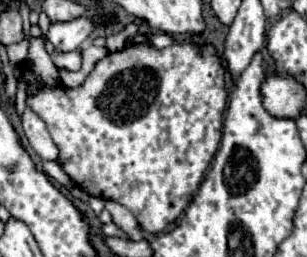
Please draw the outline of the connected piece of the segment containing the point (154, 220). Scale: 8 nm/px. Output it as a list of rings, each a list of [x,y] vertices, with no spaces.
[[[149,42],[131,44],[99,60],[79,88],[39,84],[29,62],[21,62],[19,70],[27,90],[27,108],[47,124],[53,142],[61,150],[61,168],[81,190],[89,196],[123,204],[133,212],[139,228],[149,234],[163,232],[181,216],[195,196],[221,142],[227,88],[225,68],[213,46],[185,44],[161,50]]]

